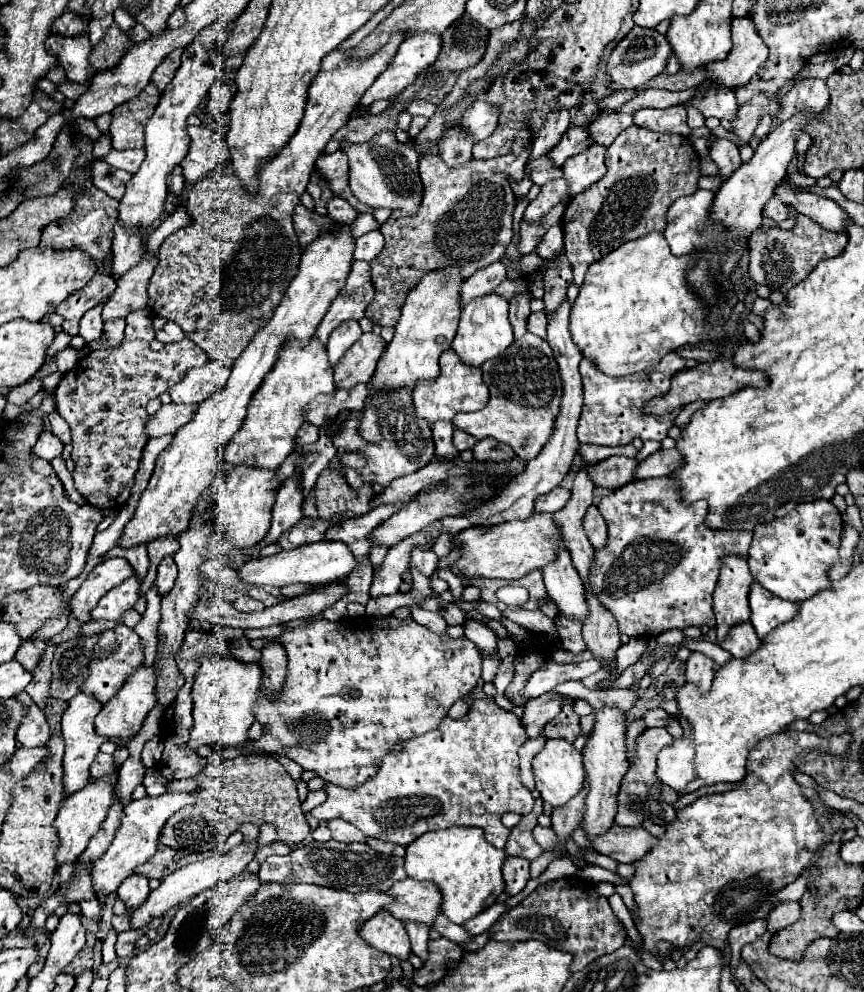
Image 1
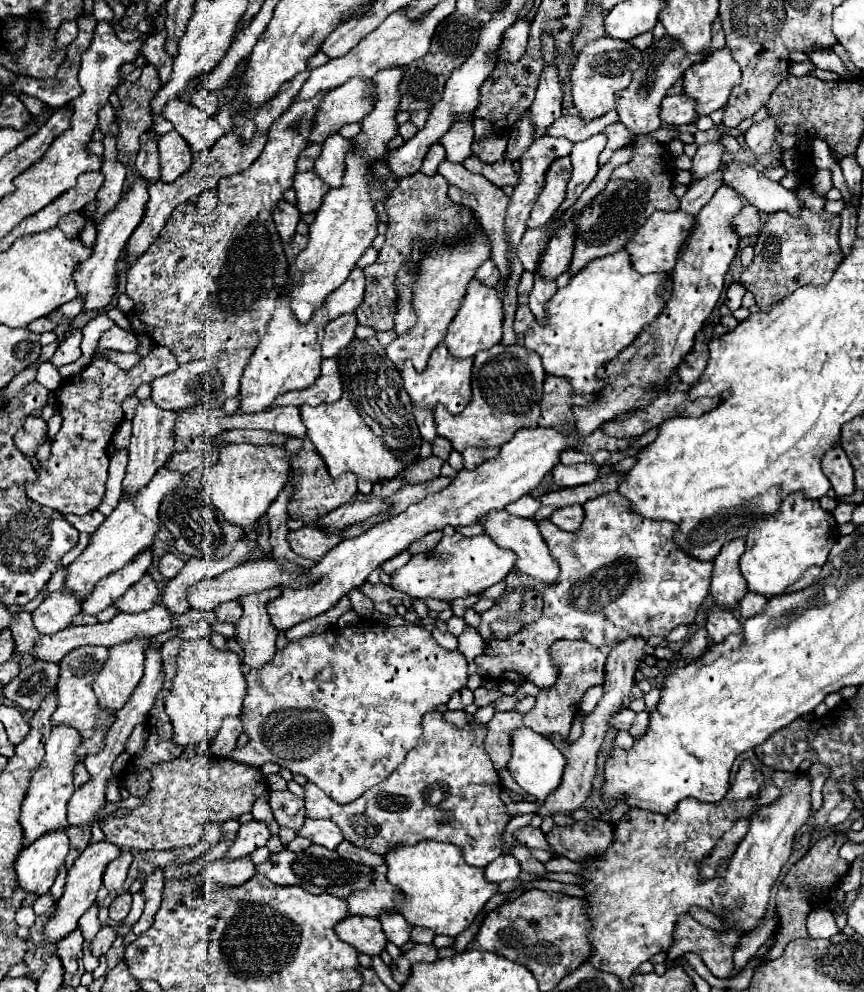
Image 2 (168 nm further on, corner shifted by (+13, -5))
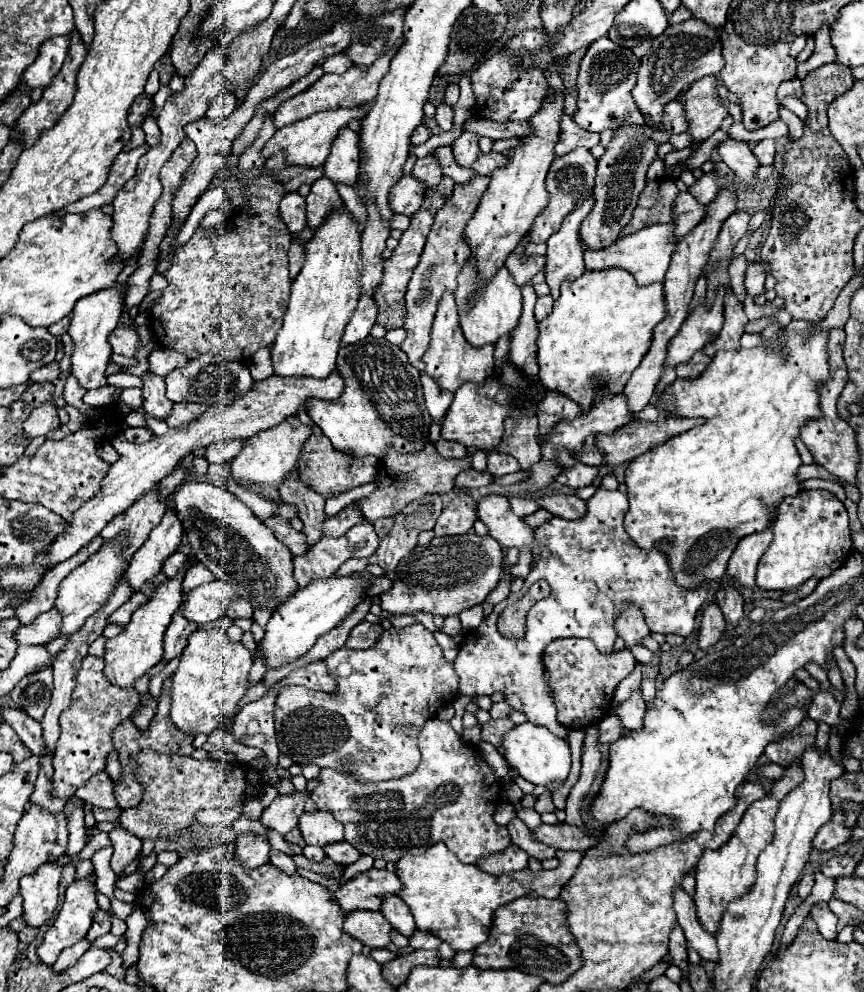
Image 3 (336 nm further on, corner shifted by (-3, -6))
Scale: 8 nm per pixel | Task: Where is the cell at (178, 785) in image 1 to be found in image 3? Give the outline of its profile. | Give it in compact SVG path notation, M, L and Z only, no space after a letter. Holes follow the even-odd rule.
M104 770L98 772L96 776L92 776L92 780L88 780L88 784L80 786L74 796L92 806L118 808L118 800L114 796L114 782L110 780L110 776Z

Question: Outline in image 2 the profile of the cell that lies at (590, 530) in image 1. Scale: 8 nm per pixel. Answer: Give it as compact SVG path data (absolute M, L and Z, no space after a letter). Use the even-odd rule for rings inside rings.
M580 505L562 507L562 509L558 509L558 511L554 511L554 513L550 515L550 521L552 521L556 527L564 529L564 531L576 531L576 529L580 529L582 519L584 519L584 511L582 511Z

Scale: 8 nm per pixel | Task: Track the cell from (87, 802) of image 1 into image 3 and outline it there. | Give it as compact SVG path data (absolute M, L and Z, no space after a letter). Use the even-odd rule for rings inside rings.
M56 862L42 864L36 874L20 880L20 894L24 898L24 918L28 926L40 928L56 910L58 884L62 866Z

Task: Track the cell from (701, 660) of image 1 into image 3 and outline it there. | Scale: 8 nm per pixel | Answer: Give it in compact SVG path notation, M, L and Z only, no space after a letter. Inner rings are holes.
M712 602L702 614L702 626L700 626L700 636L698 636L698 648L706 650L712 644L716 644L726 632L726 620L720 612L720 608Z

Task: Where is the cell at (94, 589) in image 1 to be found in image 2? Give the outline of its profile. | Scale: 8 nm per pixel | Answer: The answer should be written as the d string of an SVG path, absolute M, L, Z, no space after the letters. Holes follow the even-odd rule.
M54 591L32 613L32 623L40 635L52 635L68 627L72 617L78 615L80 611L82 611L80 601L76 597L64 591Z

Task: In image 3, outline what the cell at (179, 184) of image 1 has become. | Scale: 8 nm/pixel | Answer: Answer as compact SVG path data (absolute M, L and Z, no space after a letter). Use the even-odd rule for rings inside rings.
M152 116L144 122L144 128L142 130L146 132L146 142L150 146L154 146L154 144L160 142L160 128L158 128L158 124L156 124L156 120Z

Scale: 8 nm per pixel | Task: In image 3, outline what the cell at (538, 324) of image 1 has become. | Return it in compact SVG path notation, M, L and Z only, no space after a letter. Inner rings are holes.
M550 294L538 298L536 300L536 320L544 320L552 312L552 304L554 304L554 300Z

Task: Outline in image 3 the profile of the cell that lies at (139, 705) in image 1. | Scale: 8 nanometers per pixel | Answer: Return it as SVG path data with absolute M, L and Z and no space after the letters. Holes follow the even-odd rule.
M184 570L176 578L160 584L156 588L154 596L148 600L148 604L144 604L142 608L138 608L132 614L132 620L126 624L126 630L106 642L104 674L118 688L134 688L134 682L138 678L142 678L152 666L156 666L162 660L166 626L170 624L170 618L172 618L174 610L182 604L182 588L180 588L182 578L184 578Z

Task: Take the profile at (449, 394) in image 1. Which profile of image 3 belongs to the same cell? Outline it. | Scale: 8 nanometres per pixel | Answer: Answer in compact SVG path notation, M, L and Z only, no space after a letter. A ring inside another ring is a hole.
M444 294L438 312L434 318L434 326L430 332L430 348L426 350L424 364L426 364L426 374L442 388L448 392L456 392L462 384L472 382L476 386L484 386L484 380L494 372L494 346L484 346L484 348L472 348L462 332L460 332L460 322L458 322L458 308L454 302L452 294Z

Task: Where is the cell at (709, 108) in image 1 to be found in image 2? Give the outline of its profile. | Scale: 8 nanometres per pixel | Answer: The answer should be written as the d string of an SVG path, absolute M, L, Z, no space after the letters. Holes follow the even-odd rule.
M674 95L674 97L666 97L660 103L660 119L666 123L674 123L674 125L688 125L696 119L696 103L692 103L690 99L686 99L686 95Z

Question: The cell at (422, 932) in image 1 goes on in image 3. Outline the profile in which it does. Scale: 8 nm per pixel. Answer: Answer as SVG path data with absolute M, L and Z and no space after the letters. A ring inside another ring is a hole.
M396 894L384 896L384 902L382 902L382 910L380 912L386 916L386 920L392 924L392 928L398 930L402 936L410 938L412 932L416 930L416 922L412 918L412 912L400 900L400 896L396 896Z

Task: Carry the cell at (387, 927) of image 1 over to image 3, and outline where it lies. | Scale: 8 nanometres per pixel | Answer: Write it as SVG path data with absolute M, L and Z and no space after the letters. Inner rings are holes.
M356 910L350 912L344 920L344 932L360 940L362 944L370 948L388 948L392 926L382 916L382 912L370 912L370 910Z

